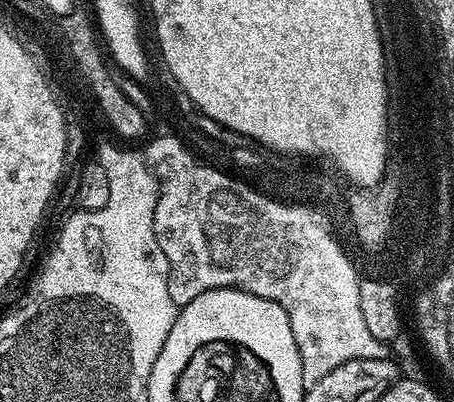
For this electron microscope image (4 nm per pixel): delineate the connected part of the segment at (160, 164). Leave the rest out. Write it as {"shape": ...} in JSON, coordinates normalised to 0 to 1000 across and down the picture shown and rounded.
{"shape":[[[383,336],[344,338],[317,373],[317,393],[348,448],[339,577],[344,600],[352,600],[352,619],[361,619],[361,639],[370,639],[370,729],[385,759],[399,769],[441,739],[441,729],[476,719],[555,729],[617,759],[617,769],[626,769],[639,791],[665,900],[665,948],[674,958],[705,948],[731,918],[778,891],[852,891],[852,856],[811,828],[811,808],[802,808],[802,779],[793,779],[789,667],[773,647],[756,644],[725,585],[692,585],[692,575],[683,585],[661,585],[674,590],[661,595],[661,614],[652,604],[599,600],[599,585],[617,585],[612,575],[604,580],[595,560],[599,510],[511,450],[507,430],[478,425],[443,405]]]}

